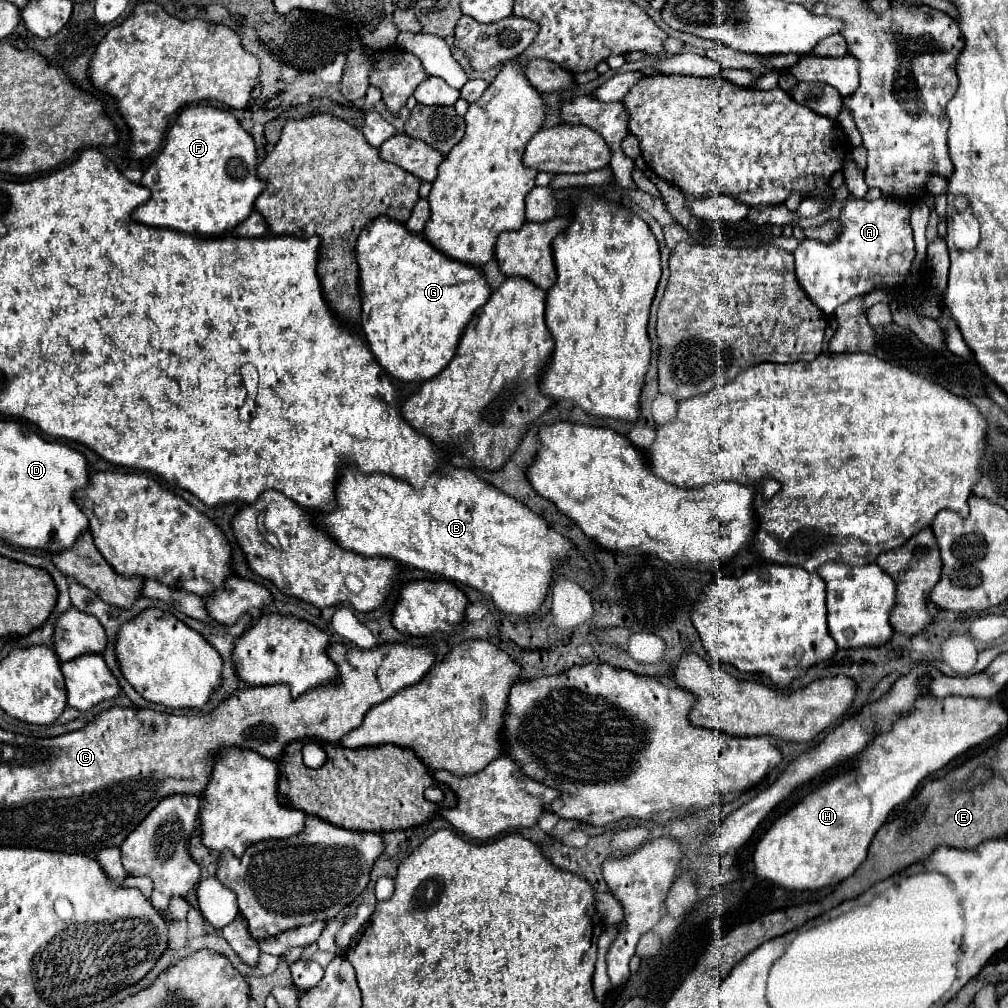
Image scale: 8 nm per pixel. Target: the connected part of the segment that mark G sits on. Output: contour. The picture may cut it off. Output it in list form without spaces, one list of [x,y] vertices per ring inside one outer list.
[[[377,217],[365,227],[355,245],[355,257],[361,275],[361,327],[371,353],[387,373],[401,381],[429,381],[453,359],[467,323],[491,295],[483,271],[445,257],[425,241],[423,235],[411,235],[403,225],[389,217]]]

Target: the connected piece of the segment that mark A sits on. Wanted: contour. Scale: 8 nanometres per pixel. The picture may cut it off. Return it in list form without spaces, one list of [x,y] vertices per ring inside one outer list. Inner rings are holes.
[[[887,195],[879,197],[877,201],[865,201],[865,199],[853,199],[849,197],[845,201],[845,207],[841,211],[841,227],[843,233],[839,239],[835,239],[833,243],[819,243],[813,239],[805,239],[803,243],[799,243],[799,247],[795,249],[795,269],[797,269],[797,279],[801,283],[801,287],[805,289],[805,293],[809,295],[809,299],[813,299],[813,303],[827,315],[833,317],[835,309],[843,303],[847,303],[853,297],[863,297],[871,291],[875,291],[879,285],[887,285],[891,289],[895,289],[899,295],[905,293],[905,287],[909,283],[909,271],[915,259],[915,243],[913,243],[913,231],[909,225],[909,213],[911,213],[911,205],[899,199],[889,199]]]

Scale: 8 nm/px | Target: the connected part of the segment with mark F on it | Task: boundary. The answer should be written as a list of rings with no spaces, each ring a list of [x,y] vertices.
[[[211,105],[185,107],[167,131],[159,157],[141,177],[141,185],[151,191],[151,199],[133,211],[133,221],[189,235],[227,235],[249,217],[257,195],[265,187],[257,179],[255,167],[253,137],[229,111]]]

